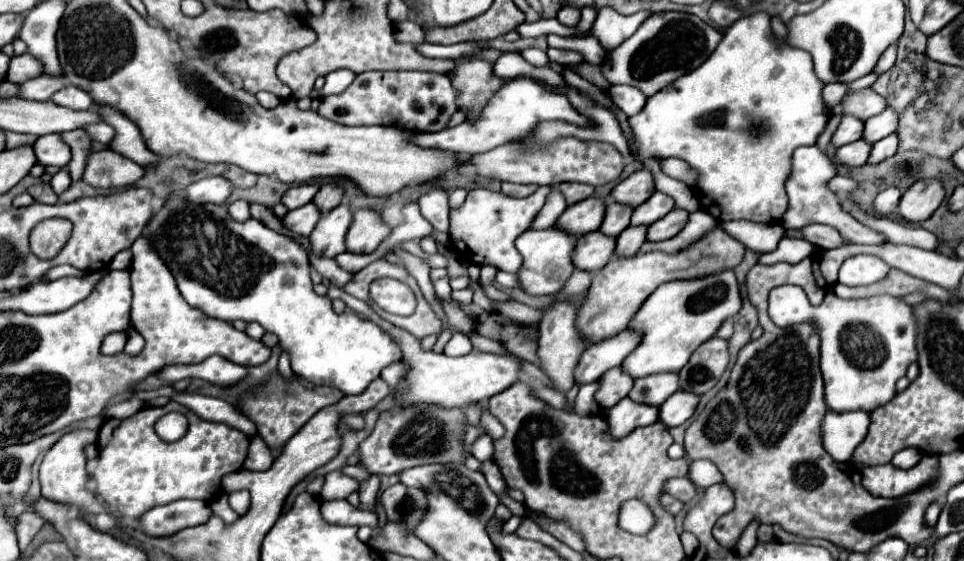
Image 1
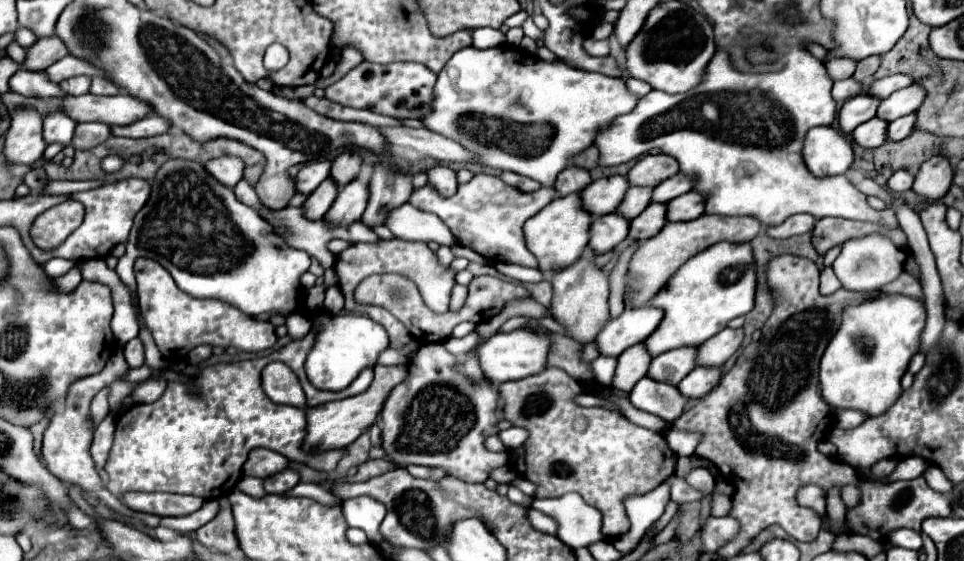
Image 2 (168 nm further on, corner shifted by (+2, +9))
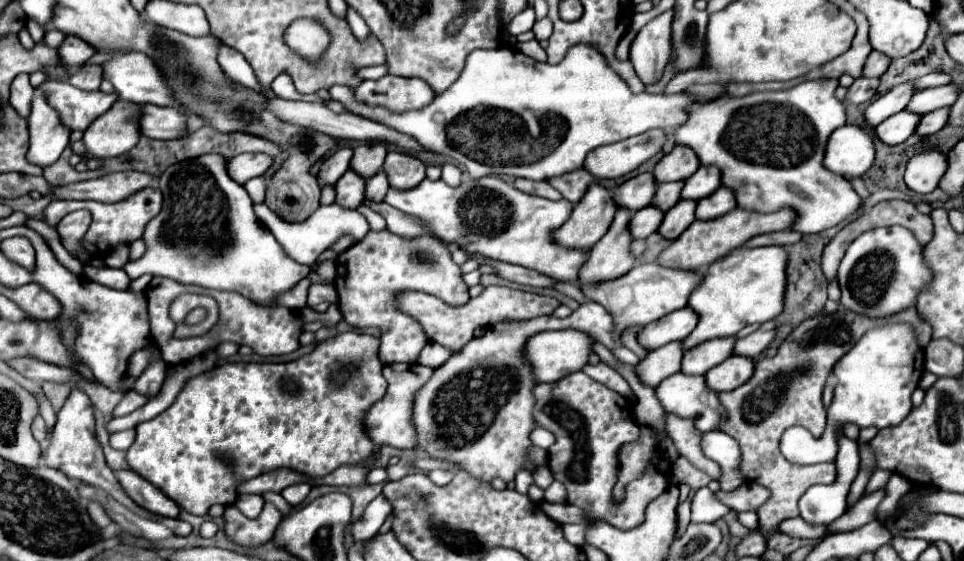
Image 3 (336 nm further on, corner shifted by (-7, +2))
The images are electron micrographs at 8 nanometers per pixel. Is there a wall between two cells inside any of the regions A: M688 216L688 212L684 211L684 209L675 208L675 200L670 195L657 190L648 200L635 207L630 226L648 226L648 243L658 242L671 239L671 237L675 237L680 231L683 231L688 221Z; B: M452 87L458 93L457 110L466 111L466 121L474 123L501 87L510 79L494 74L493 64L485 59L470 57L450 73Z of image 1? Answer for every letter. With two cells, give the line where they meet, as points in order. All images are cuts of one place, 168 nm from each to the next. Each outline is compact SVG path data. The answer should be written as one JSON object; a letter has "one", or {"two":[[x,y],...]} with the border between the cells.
{"A":{"two":[[675,208],[672,208],[648,226]]},"B":"one"}

